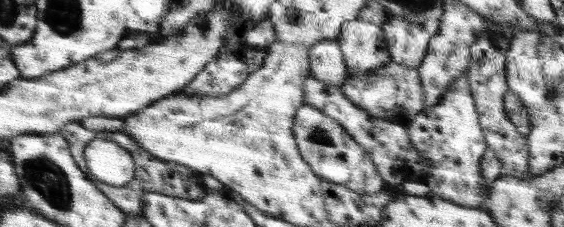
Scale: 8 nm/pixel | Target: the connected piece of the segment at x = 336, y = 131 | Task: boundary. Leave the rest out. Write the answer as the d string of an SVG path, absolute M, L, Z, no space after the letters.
M308 104L302 105L296 113L294 134L302 158L309 163L313 172L321 177L322 181L333 181L358 193L375 194L385 187L386 181L378 175L376 166L364 147L354 141L342 127L341 122L328 117L322 110Z

